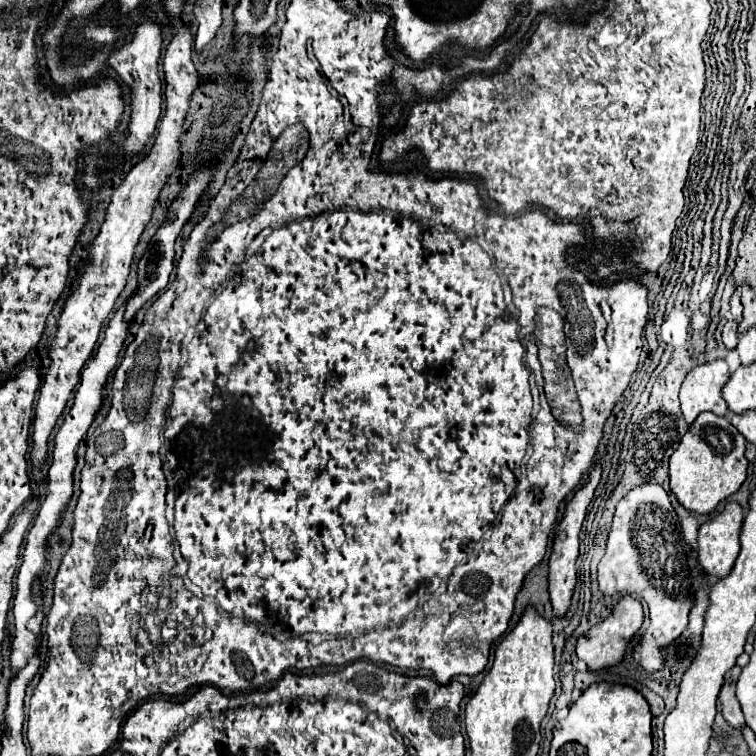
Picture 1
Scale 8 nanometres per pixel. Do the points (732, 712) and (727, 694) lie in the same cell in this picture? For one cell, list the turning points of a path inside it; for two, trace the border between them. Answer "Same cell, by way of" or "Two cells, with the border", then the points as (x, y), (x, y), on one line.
Same cell, by way of (729, 703)

